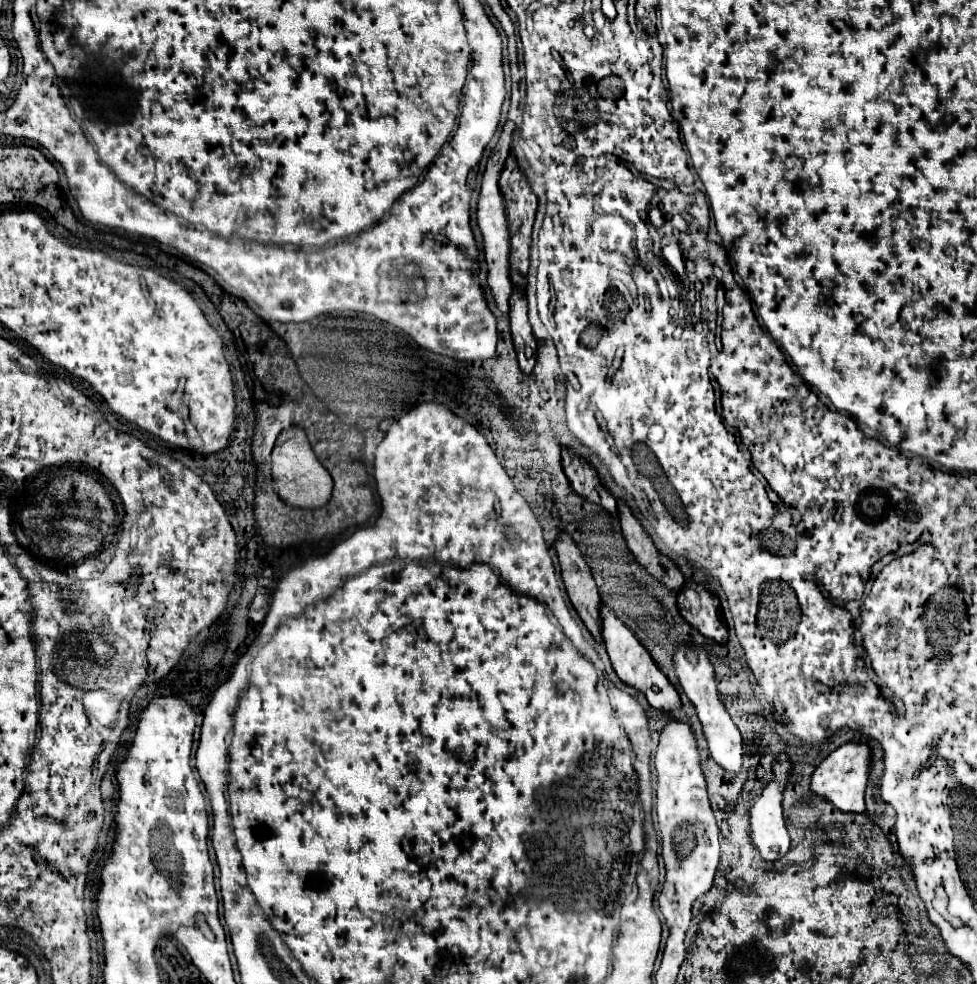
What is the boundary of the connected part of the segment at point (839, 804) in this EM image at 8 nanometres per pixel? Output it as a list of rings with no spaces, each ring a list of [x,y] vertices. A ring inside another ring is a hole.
[[[845,743],[817,765],[811,789],[817,795],[829,799],[837,809],[845,813],[863,813],[869,771],[871,771],[871,747],[867,743]]]

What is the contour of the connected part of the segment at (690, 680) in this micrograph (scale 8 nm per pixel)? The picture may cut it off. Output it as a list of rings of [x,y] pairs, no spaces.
[[[693,647],[693,649],[675,649],[673,653],[673,665],[675,665],[675,673],[679,677],[679,683],[685,691],[685,695],[689,697],[689,701],[695,705],[697,715],[701,719],[707,743],[709,743],[709,751],[711,757],[727,771],[741,771],[741,759],[743,759],[743,741],[741,741],[741,733],[737,729],[737,725],[731,721],[721,697],[719,697],[719,689],[717,689],[717,681],[715,681],[715,669],[713,663],[707,655],[705,649]]]

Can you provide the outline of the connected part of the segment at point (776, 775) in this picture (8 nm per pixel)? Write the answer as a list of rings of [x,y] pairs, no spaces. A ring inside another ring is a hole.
[[[781,753],[777,757],[777,761],[773,763],[773,779],[767,783],[761,797],[751,807],[751,839],[753,839],[755,847],[759,849],[759,853],[765,861],[775,861],[789,851],[789,833],[787,833],[787,827],[785,827],[783,811],[781,811],[781,799],[783,799],[783,789],[789,783],[791,771],[793,769],[791,769],[789,757],[785,753]]]

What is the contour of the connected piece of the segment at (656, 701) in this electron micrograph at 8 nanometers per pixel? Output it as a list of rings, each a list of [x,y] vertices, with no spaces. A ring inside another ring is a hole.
[[[599,605],[599,615],[601,615],[601,637],[603,637],[603,643],[607,647],[607,653],[609,653],[609,659],[611,659],[611,665],[617,673],[617,677],[639,689],[641,693],[645,693],[647,701],[651,707],[655,709],[663,709],[663,711],[673,711],[677,707],[681,707],[681,701],[679,701],[679,693],[677,689],[669,683],[667,675],[661,673],[661,669],[655,665],[655,661],[651,659],[649,651],[643,647],[643,643],[633,635],[633,631],[621,621],[617,619],[615,613],[611,613],[611,609],[607,609],[607,605]]]

